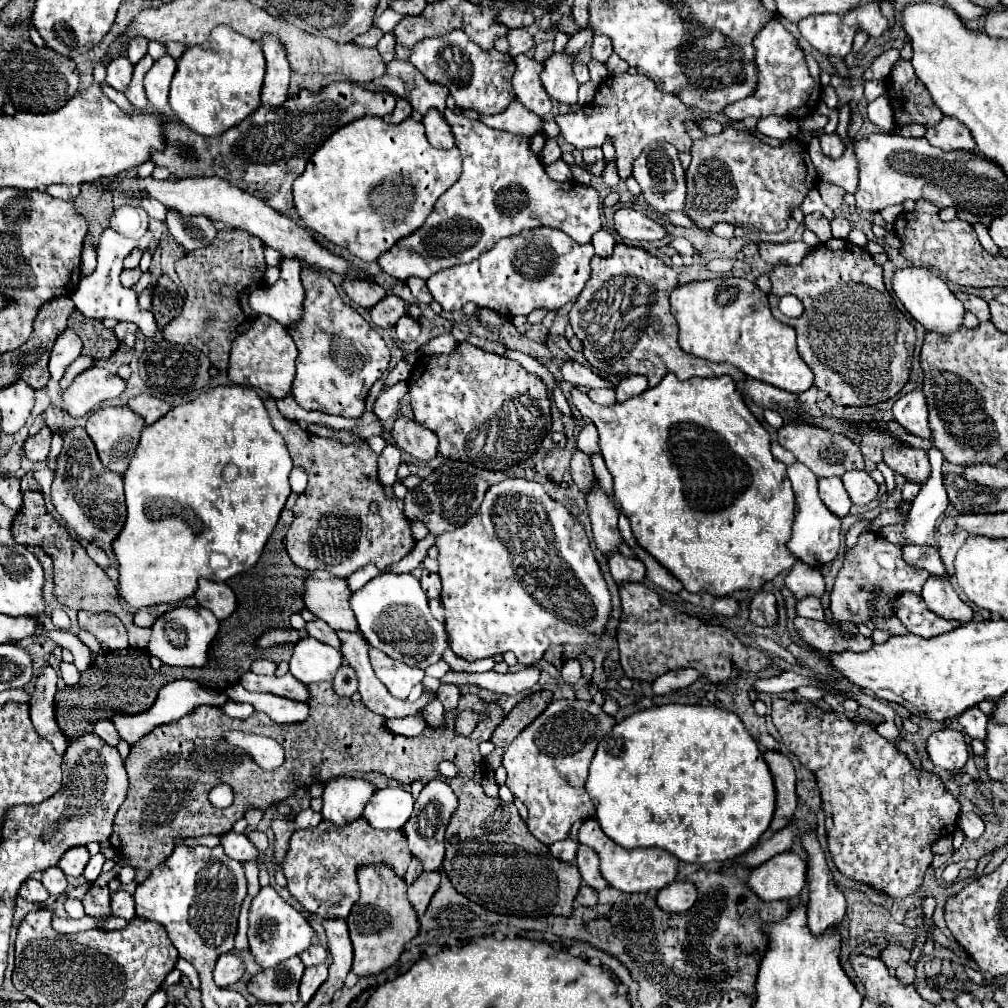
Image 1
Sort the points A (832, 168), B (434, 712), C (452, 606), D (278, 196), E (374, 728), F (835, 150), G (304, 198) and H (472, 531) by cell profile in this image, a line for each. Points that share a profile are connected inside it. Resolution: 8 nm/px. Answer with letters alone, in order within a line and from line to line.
A
B
C H
D
E
F
G

